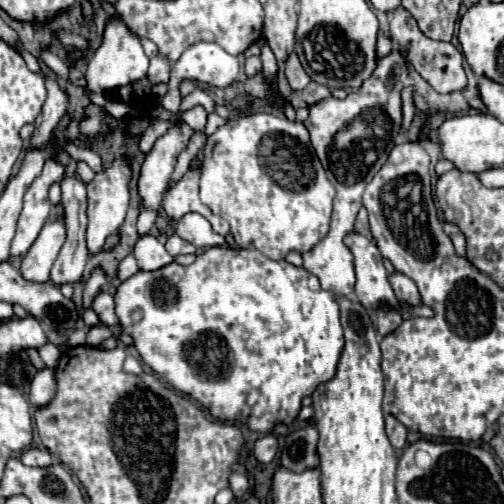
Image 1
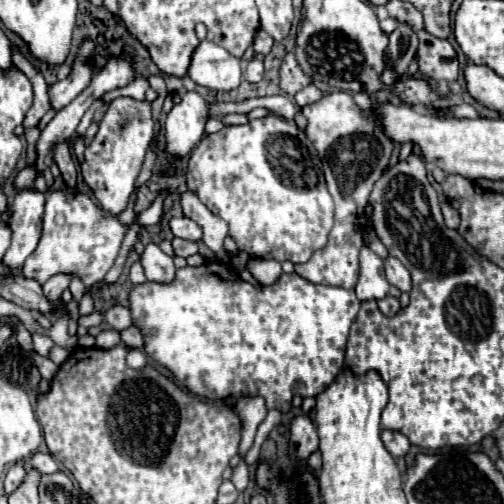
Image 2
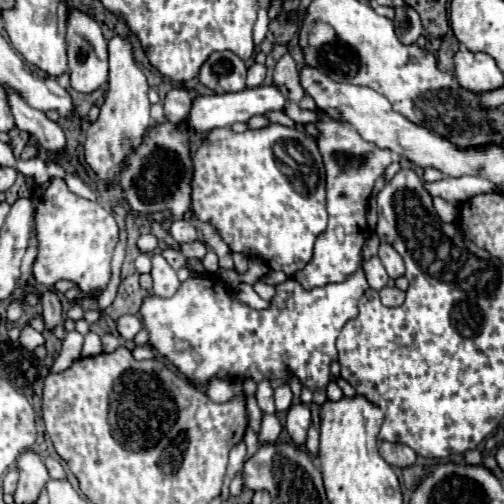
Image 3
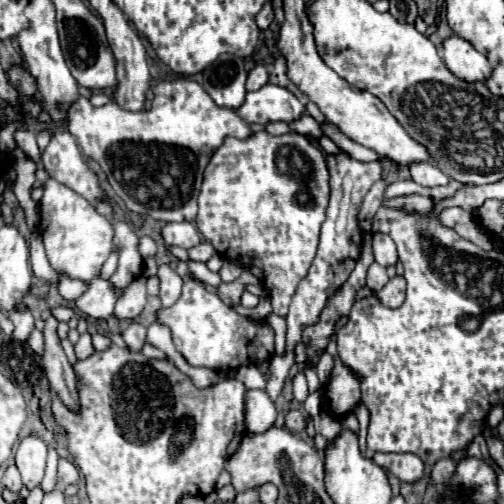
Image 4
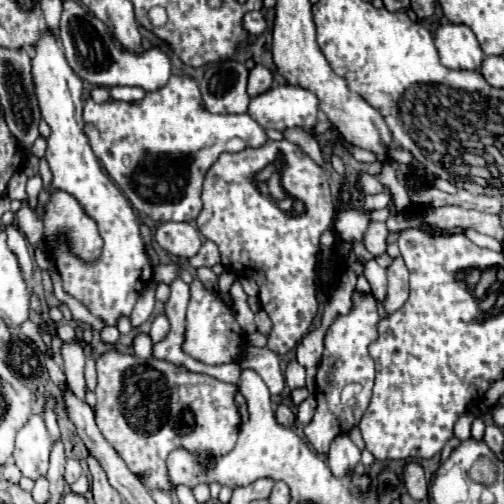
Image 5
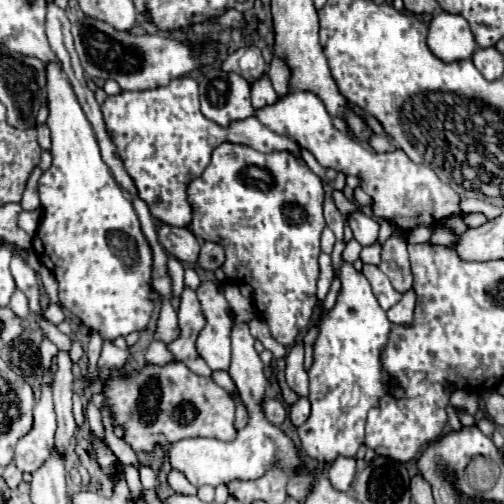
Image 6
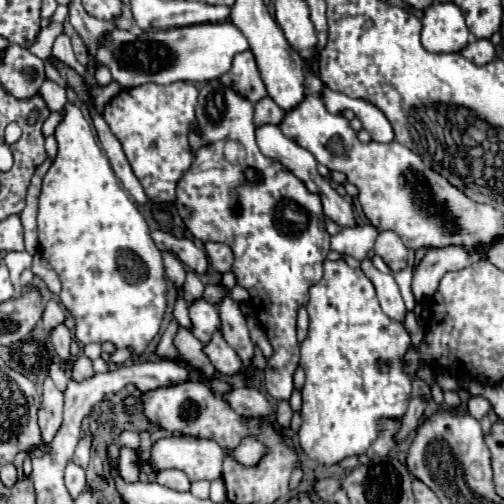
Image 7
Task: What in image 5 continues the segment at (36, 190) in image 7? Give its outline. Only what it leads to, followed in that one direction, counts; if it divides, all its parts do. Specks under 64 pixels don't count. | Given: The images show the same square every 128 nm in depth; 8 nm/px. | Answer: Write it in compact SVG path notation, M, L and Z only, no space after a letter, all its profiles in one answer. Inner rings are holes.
M16 172L8 182L8 196L26 200L26 180L28 180L28 176L24 172Z

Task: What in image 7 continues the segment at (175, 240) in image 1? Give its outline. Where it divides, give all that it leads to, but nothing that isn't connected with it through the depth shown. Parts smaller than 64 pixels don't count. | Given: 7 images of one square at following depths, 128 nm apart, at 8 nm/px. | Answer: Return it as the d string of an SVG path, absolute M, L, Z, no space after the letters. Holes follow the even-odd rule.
M206 242L204 244L204 250L206 250L206 256L208 256L208 262L214 270L218 272L228 272L232 268L232 250L226 246L226 244L218 244L218 242Z

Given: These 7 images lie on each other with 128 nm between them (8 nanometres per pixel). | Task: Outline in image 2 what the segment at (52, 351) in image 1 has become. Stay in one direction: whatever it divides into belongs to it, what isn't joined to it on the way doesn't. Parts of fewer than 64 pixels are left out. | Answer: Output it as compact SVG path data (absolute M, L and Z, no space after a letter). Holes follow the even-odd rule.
M34 334L34 336L32 336L32 340L34 340L34 350L36 350L38 354L42 354L42 356L48 356L48 354L50 354L50 350L52 350L54 342L52 342L48 336Z

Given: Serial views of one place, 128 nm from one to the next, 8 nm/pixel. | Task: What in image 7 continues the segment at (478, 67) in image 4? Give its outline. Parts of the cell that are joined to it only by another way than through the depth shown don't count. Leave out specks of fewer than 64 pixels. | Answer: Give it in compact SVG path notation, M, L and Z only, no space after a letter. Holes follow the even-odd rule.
M434 2L422 18L422 46L428 52L460 52L470 42L470 30L456 4Z

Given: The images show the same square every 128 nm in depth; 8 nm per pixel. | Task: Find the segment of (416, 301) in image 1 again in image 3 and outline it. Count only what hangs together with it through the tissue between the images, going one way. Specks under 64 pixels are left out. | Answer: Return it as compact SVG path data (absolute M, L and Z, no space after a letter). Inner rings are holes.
M382 242L378 256L380 256L380 260L382 260L382 264L384 264L384 268L392 280L404 276L404 262L402 262L400 254L390 244Z

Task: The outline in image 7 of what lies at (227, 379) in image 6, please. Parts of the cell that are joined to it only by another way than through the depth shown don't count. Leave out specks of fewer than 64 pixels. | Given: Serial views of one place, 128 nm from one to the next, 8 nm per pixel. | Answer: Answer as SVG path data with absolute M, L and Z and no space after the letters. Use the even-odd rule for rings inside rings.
M178 328L178 334L174 336L174 344L178 348L178 352L184 356L184 362L190 362L198 368L202 368L208 376L214 376L216 370L214 366L210 364L208 356L204 356L204 350L202 350L202 344L192 336L190 330L186 328Z

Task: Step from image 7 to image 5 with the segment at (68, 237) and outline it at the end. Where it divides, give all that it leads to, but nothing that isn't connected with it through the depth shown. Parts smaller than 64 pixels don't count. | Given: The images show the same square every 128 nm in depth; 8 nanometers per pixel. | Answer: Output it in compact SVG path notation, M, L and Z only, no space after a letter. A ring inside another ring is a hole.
M44 30L38 42L34 44L32 56L32 80L38 96L42 118L52 128L46 146L46 160L52 170L52 190L56 188L76 196L84 210L98 222L100 234L104 238L104 248L100 260L96 264L84 264L78 256L74 256L66 244L50 250L50 258L56 264L64 290L80 300L94 316L102 318L106 324L116 324L118 316L130 314L140 292L146 288L152 278L152 264L146 254L146 246L140 234L140 226L136 214L122 192L112 184L112 180L100 168L88 138L84 136L84 120L82 120L82 88L84 82L72 72L64 58L62 44L50 30Z

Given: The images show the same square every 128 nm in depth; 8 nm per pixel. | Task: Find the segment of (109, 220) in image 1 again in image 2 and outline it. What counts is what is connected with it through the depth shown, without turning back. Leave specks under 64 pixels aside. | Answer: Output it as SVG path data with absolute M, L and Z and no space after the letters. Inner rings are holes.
M116 98L114 102L110 102L110 108L100 122L100 130L94 142L84 152L86 162L82 164L84 182L94 192L94 198L104 214L118 216L126 210L152 136L154 120L150 102L136 102L132 98Z

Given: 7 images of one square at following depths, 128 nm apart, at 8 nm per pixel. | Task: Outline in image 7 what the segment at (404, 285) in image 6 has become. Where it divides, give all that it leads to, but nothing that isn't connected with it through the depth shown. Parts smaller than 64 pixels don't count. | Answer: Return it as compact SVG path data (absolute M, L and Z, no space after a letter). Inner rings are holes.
M390 230L380 232L380 236L376 238L376 244L374 244L374 252L386 262L386 266L392 272L400 272L408 266L410 252L402 244L402 240L396 232L390 232Z

